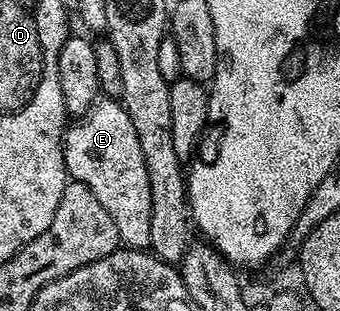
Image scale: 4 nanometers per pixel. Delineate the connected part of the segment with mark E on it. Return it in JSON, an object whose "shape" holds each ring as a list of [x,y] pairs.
{"shape":[[[99,99],[94,102],[89,113],[85,114],[81,119],[75,120],[73,124],[67,128],[64,134],[64,148],[66,150],[66,172],[71,178],[80,183],[84,183],[92,191],[92,195],[96,195],[96,199],[100,199],[104,211],[108,211],[108,215],[112,215],[112,223],[116,223],[116,231],[118,232],[119,242],[128,249],[145,250],[152,239],[152,191],[148,187],[148,167],[144,167],[144,155],[140,152],[140,139],[136,139],[136,127],[132,127],[132,119],[128,115],[128,111],[122,106],[121,100],[118,99]]]}

